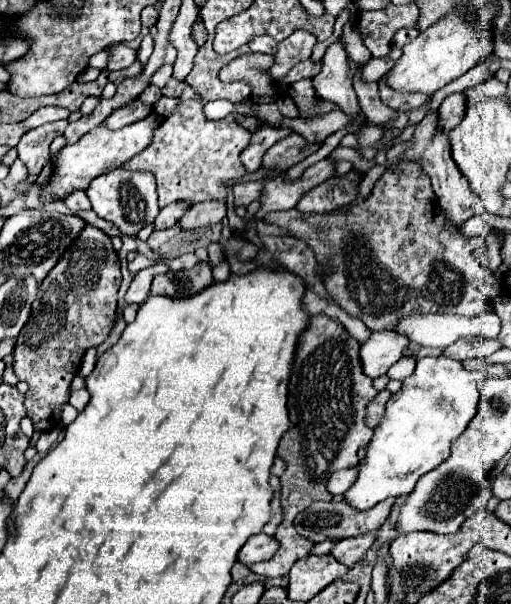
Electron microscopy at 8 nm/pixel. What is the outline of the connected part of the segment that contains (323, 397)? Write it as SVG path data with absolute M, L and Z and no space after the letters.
M327 314L313 316L309 328L301 336L289 382L287 408L291 428L279 442L279 456L287 460L287 470L281 476L285 516L275 532L281 548L271 560L253 564L251 570L255 574L271 578L285 576L299 558L305 558L315 548L311 540L297 536L293 520L309 504L317 500L333 500L333 494L327 490L327 480L333 472L359 464L359 448L373 438L373 428L365 424L365 404L369 404L373 396L377 396L373 380L361 372L359 342L349 336L339 320L333 320Z

